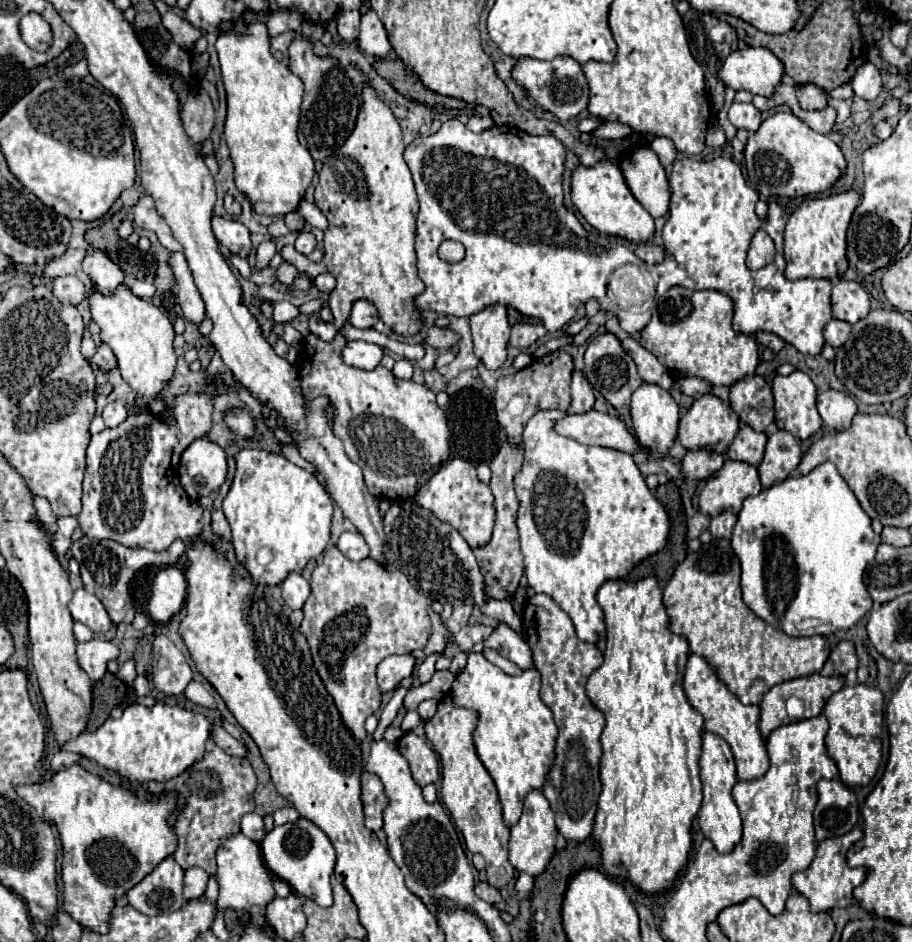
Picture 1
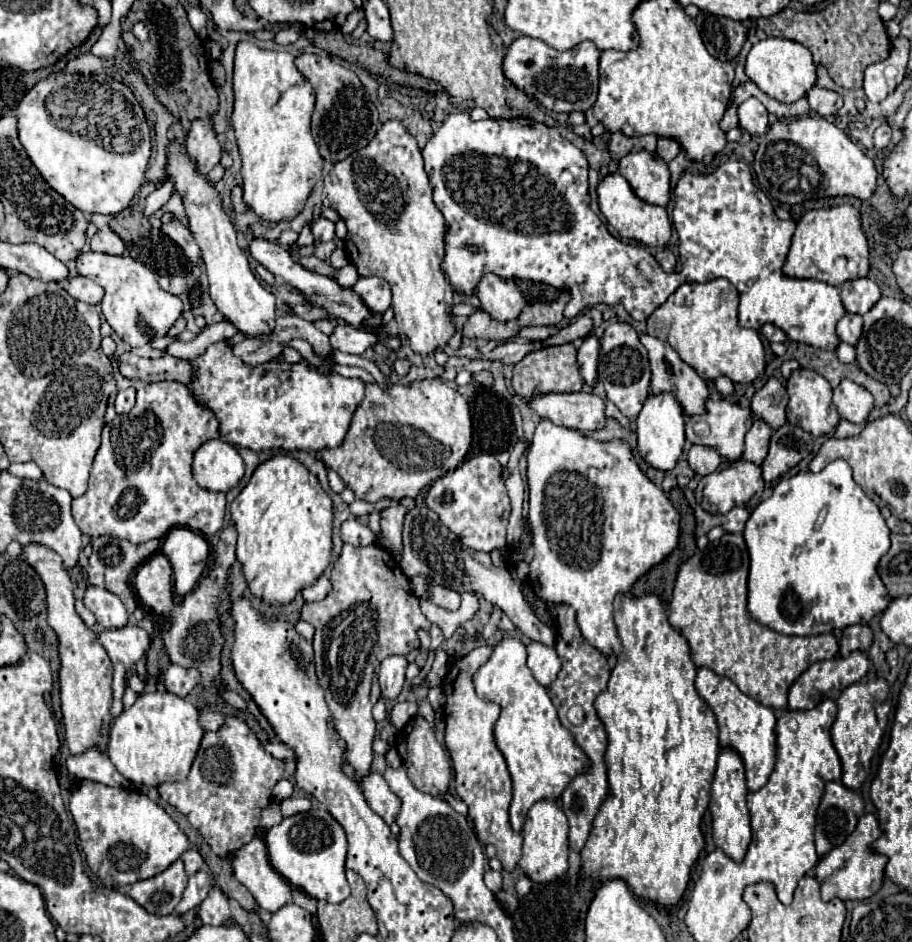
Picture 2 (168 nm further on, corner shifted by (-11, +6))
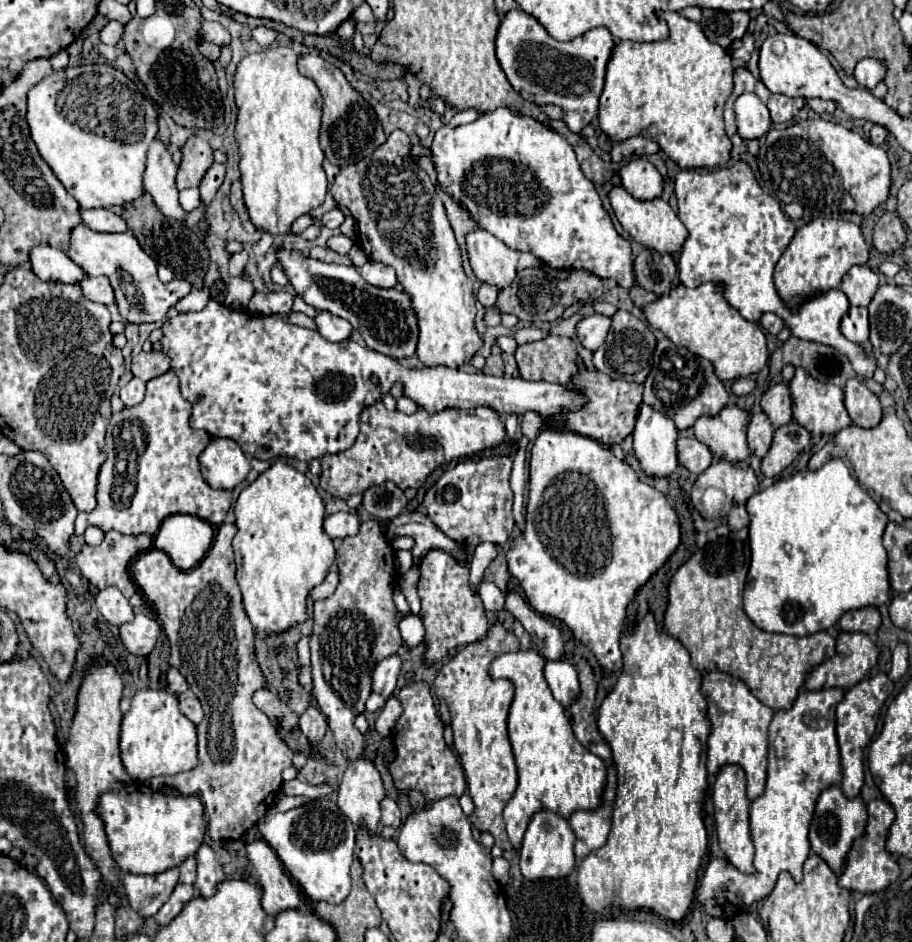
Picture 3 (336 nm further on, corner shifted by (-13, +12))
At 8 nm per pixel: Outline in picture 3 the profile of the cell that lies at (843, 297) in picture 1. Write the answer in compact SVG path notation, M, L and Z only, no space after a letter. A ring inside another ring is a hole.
M855 265L845 273L839 289L847 295L851 305L867 307L873 295L877 293L877 287L879 287L877 273L865 265Z

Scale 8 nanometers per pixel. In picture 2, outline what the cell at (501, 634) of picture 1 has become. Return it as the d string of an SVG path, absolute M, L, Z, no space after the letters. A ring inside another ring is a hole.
M533 641L527 647L527 655L529 655L527 665L529 665L533 677L537 679L537 683L541 683L543 687L551 687L551 683L555 681L555 677L561 669L561 661L559 661L555 649Z

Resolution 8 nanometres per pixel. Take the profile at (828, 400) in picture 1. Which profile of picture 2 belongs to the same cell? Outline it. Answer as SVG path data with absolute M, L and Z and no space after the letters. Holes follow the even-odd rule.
M843 379L837 389L833 389L833 405L839 415L851 423L865 423L873 409L873 395L851 379Z

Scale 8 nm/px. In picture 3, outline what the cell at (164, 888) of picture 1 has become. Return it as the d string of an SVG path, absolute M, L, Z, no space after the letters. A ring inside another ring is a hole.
M179 867L157 875L123 875L123 895L141 917L153 917L171 897L179 883Z

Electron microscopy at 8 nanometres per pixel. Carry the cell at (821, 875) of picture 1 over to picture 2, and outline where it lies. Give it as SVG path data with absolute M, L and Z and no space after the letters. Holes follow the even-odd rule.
M867 813L859 819L855 831L845 839L843 845L831 849L825 857L821 857L817 869L815 869L815 877L817 881L821 881L821 897L823 901L831 901L833 897L839 897L843 901L861 901L871 897L873 893L877 893L883 885L883 877L885 877L885 865L887 865L887 857L873 851L871 843L881 835L883 831L879 829L879 821L875 819L875 815Z

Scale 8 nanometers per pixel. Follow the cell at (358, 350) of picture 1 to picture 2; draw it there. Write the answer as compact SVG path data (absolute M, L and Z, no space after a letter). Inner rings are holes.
M337 323L333 327L333 333L329 335L329 341L331 341L333 349L339 349L343 353L361 355L367 347L377 343L377 333L373 329L359 331L347 323Z

